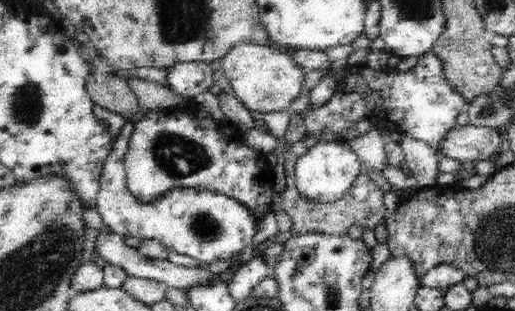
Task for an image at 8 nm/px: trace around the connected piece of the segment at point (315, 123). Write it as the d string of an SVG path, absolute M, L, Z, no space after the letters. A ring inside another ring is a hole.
M427 52L417 57L417 64L408 71L401 71L395 66L387 66L382 69L375 70L365 65L358 73L351 74L347 71L343 75L343 79L337 82L337 88L333 96L319 109L310 111L304 119L306 133L314 133L320 135L318 141L339 141L339 137L343 135L345 129L355 127L358 121L369 119L374 114L375 121L391 121L396 123L395 129L401 132L407 132L407 135L417 138L417 140L431 146L435 155L440 156L442 149L438 147L442 143L443 136L447 135L456 125L456 117L465 110L466 101L461 93L449 85L447 78L443 73L443 64L435 53Z

